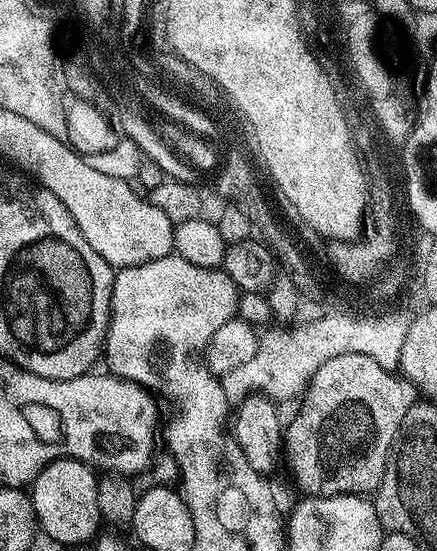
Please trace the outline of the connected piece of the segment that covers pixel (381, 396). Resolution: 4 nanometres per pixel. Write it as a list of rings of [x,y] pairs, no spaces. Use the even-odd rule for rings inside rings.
[[[361,354],[334,356],[312,374],[300,415],[286,428],[286,456],[292,460],[296,482],[305,495],[368,496],[380,487],[402,416],[406,416],[406,408],[414,401],[409,383],[396,376],[382,368],[378,360]]]

